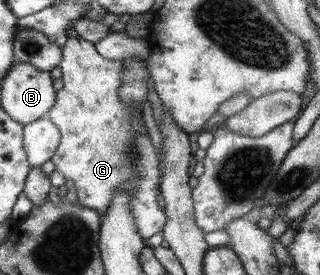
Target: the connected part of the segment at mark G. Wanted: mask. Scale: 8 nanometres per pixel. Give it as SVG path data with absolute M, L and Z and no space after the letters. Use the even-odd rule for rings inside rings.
M69 36L61 51L63 52L63 60L59 66L62 69L64 86L62 86L62 90L56 92L55 104L47 115L50 122L60 130L61 136L60 145L57 146L51 161L55 164L55 170L61 172L66 180L74 182L78 192L77 203L84 208L96 210L102 218L112 204L115 188L119 184L136 177L139 184L128 191L132 196L128 204L130 204L130 212L134 215L140 236L145 242L154 234L163 232L166 222L166 209L158 205L158 192L160 190L157 186L159 179L157 150L152 146L150 135L144 126L142 111L126 105L118 97L118 90L124 84L122 83L123 61L102 58L95 44L80 36Z

